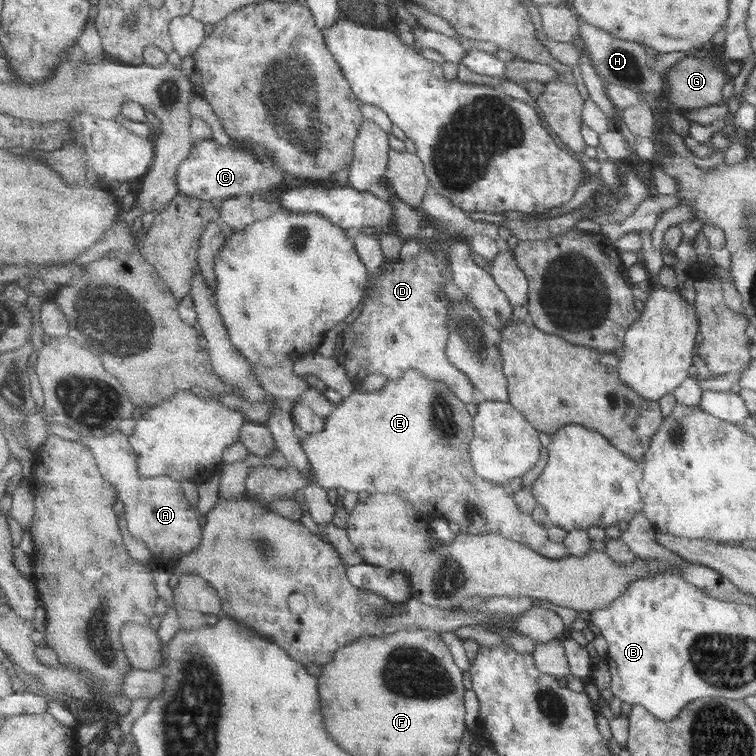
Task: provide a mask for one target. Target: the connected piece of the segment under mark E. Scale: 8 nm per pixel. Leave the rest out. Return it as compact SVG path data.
M407 370L398 380L388 380L380 391L355 391L326 418L324 432L301 435L313 477L325 490L344 488L356 493L399 494L417 506L417 511L439 512L450 523L459 525L460 532L472 535L499 533L525 543L545 558L567 557L568 549L562 543L550 540L544 526L533 522L533 516L520 510L506 486L477 474L469 453L475 431L474 416L467 412L465 404L445 382L430 380L416 370Z

